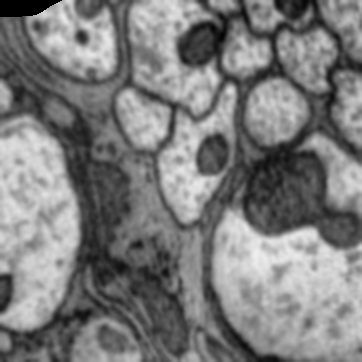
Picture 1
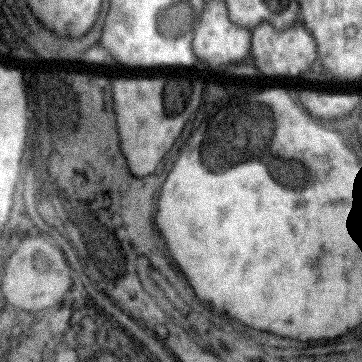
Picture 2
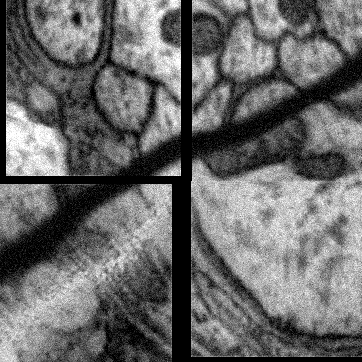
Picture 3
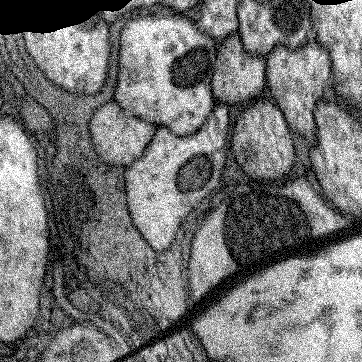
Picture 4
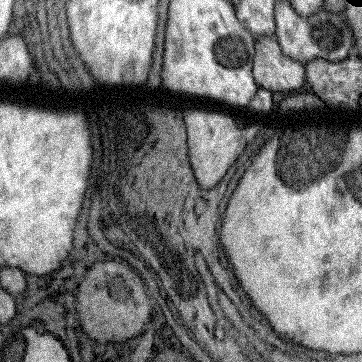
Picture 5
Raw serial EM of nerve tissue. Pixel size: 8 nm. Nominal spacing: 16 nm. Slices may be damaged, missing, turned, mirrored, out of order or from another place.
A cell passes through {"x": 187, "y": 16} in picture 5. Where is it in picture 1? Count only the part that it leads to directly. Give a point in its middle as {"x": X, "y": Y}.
{"x": 175, "y": 56}

